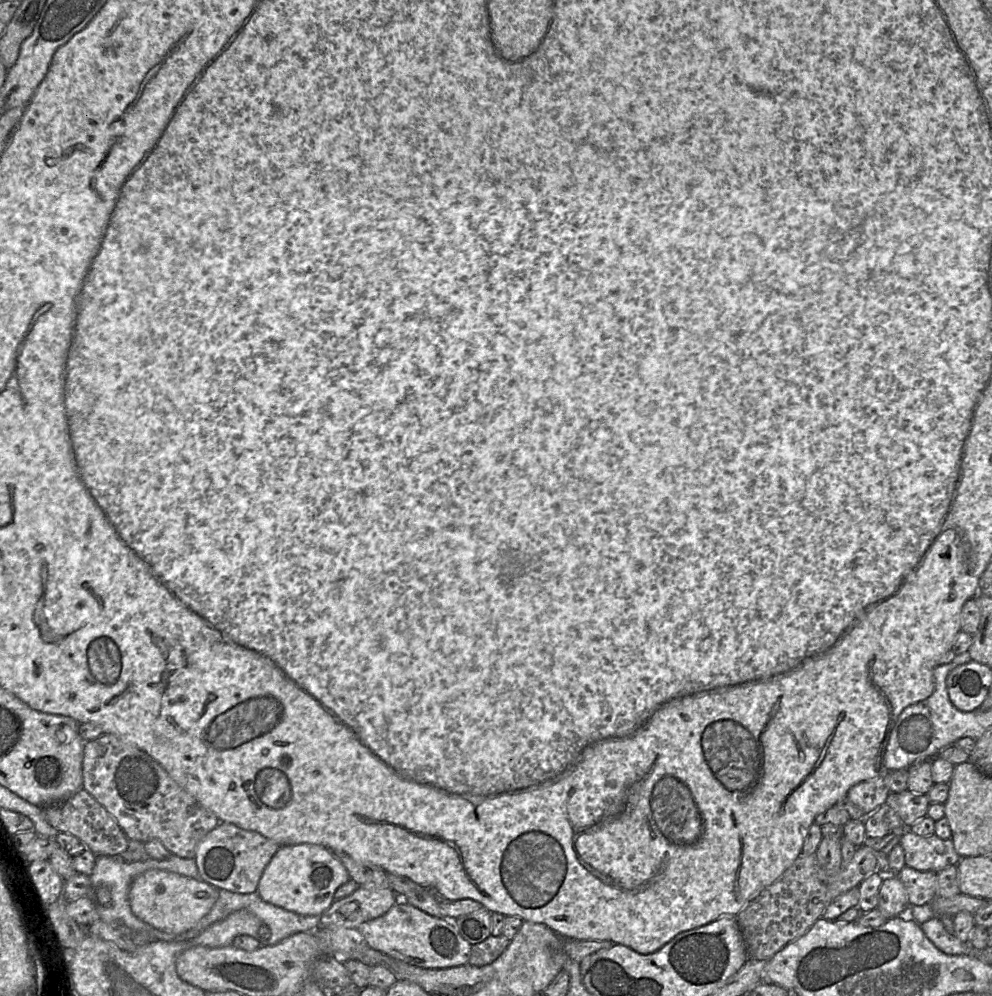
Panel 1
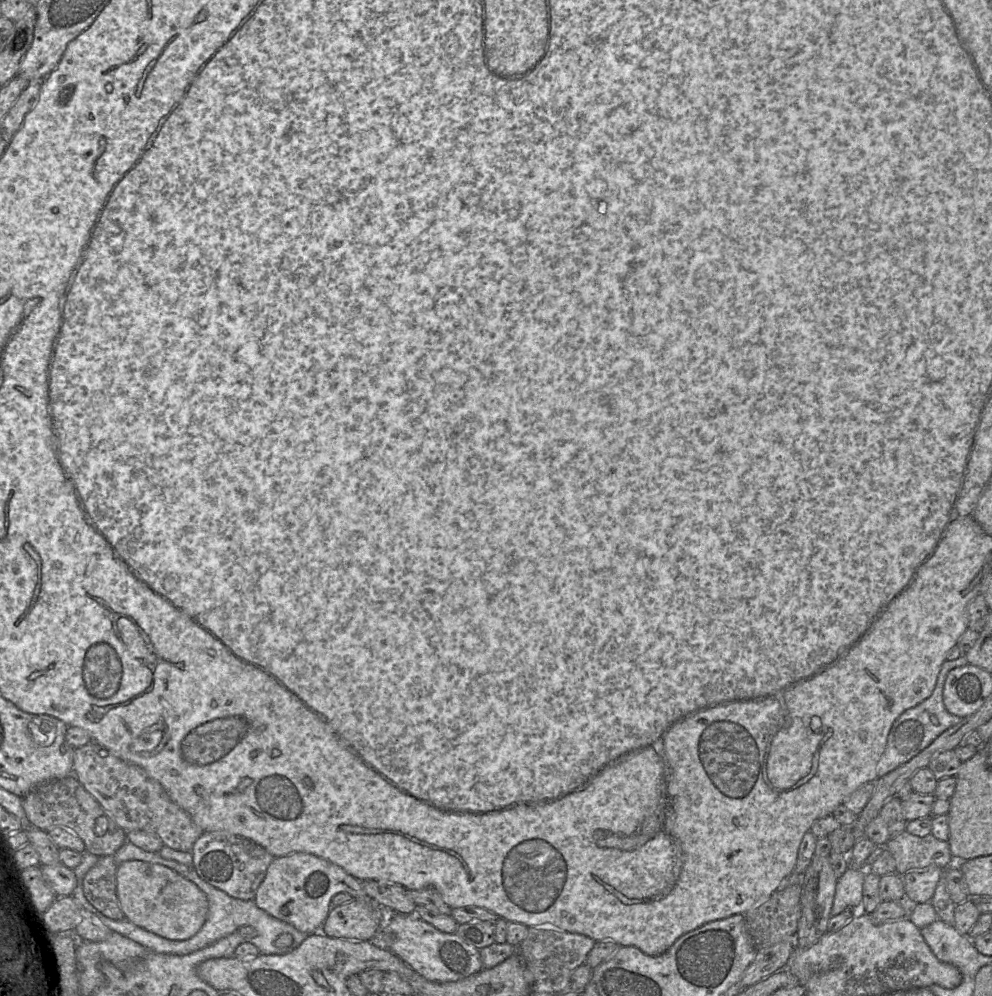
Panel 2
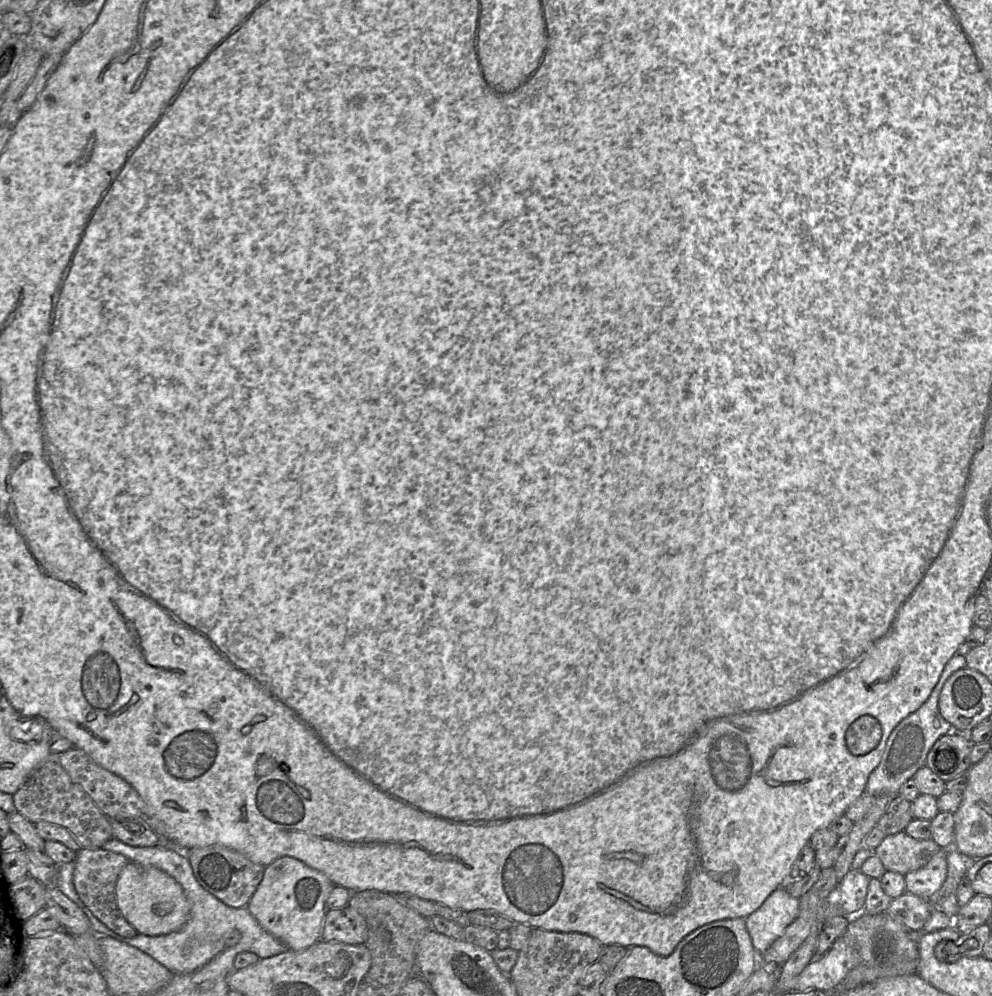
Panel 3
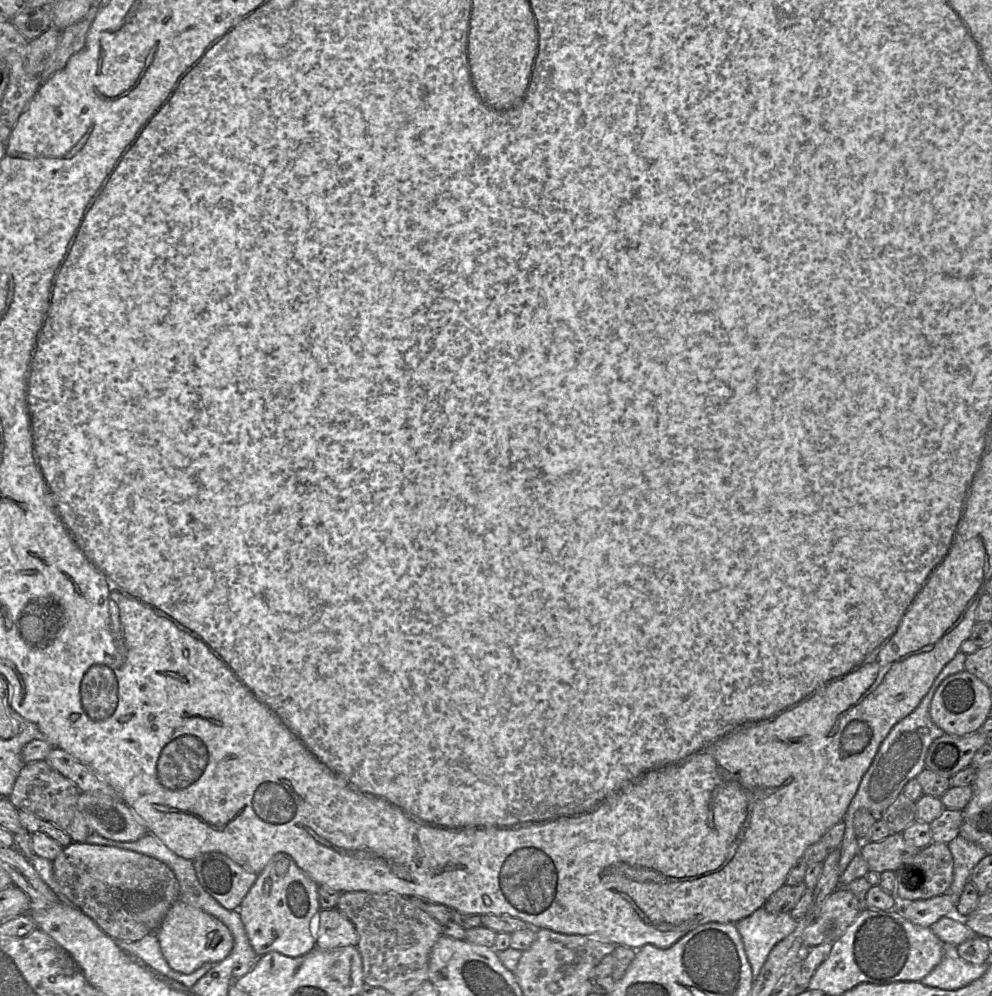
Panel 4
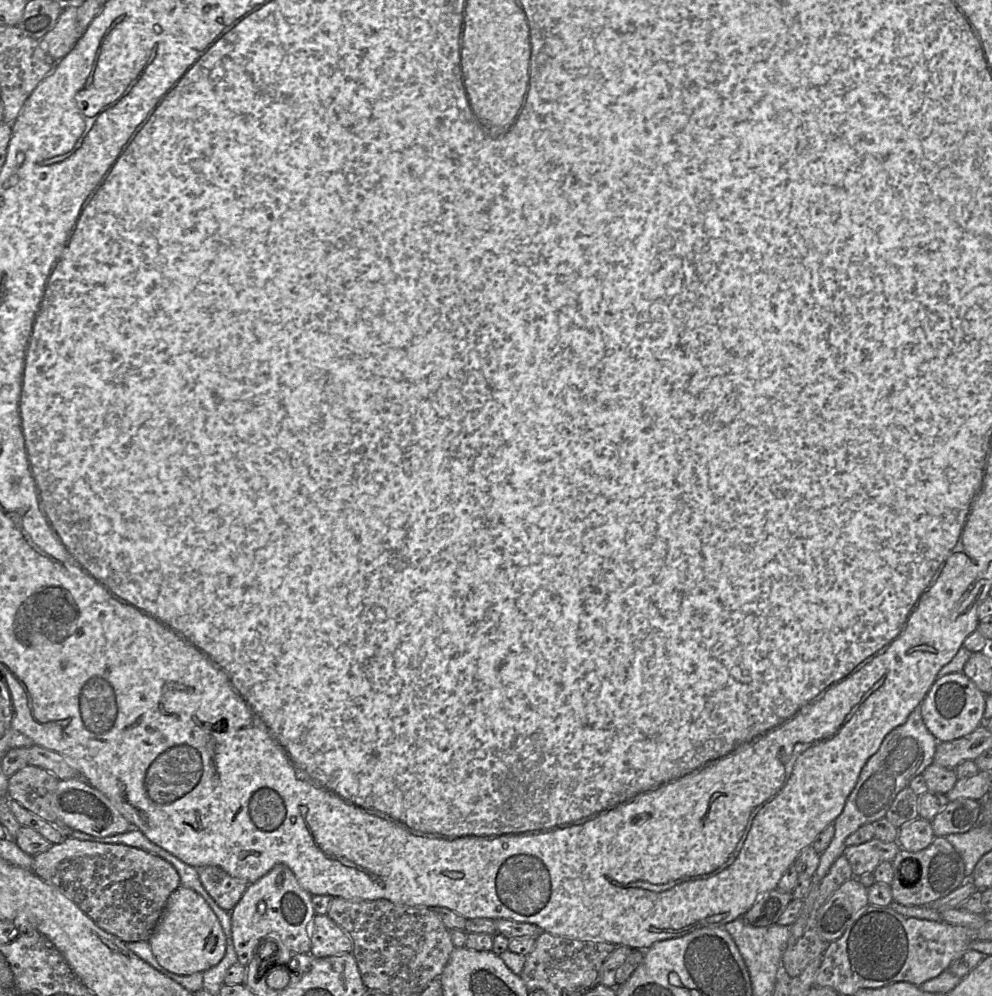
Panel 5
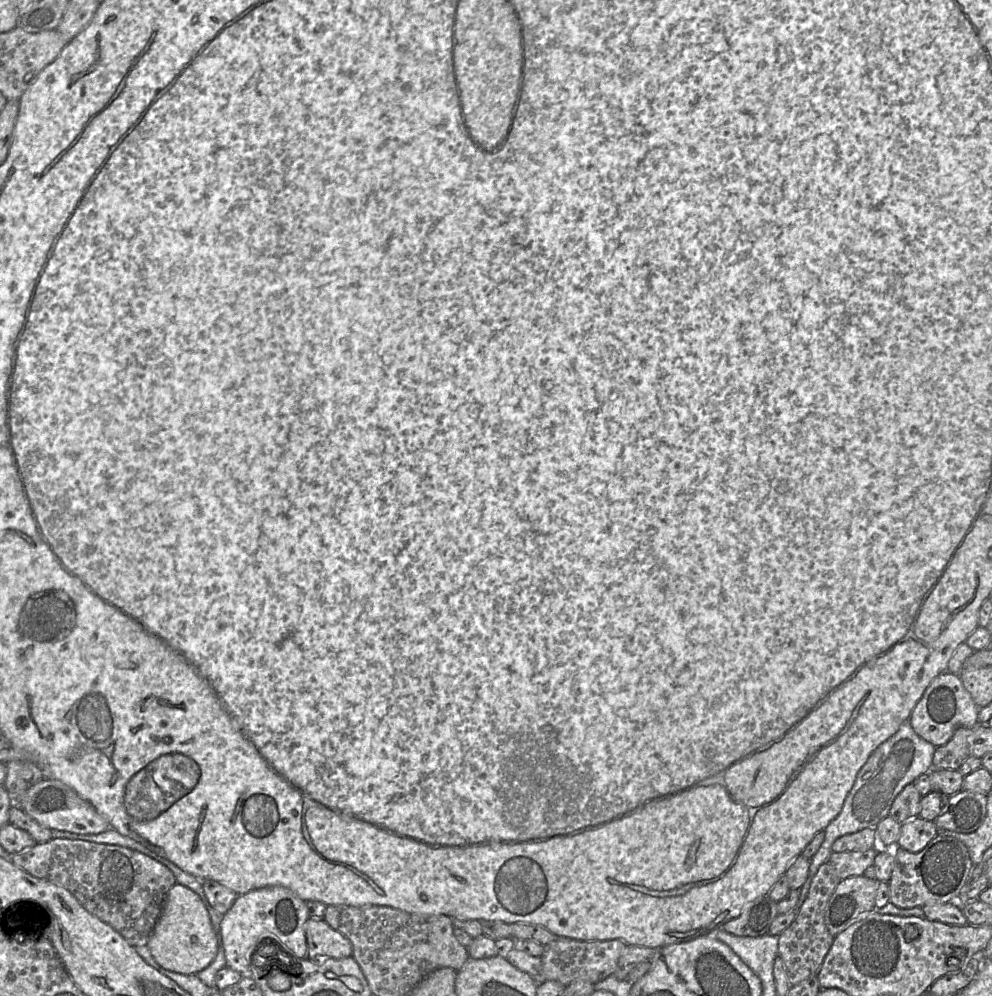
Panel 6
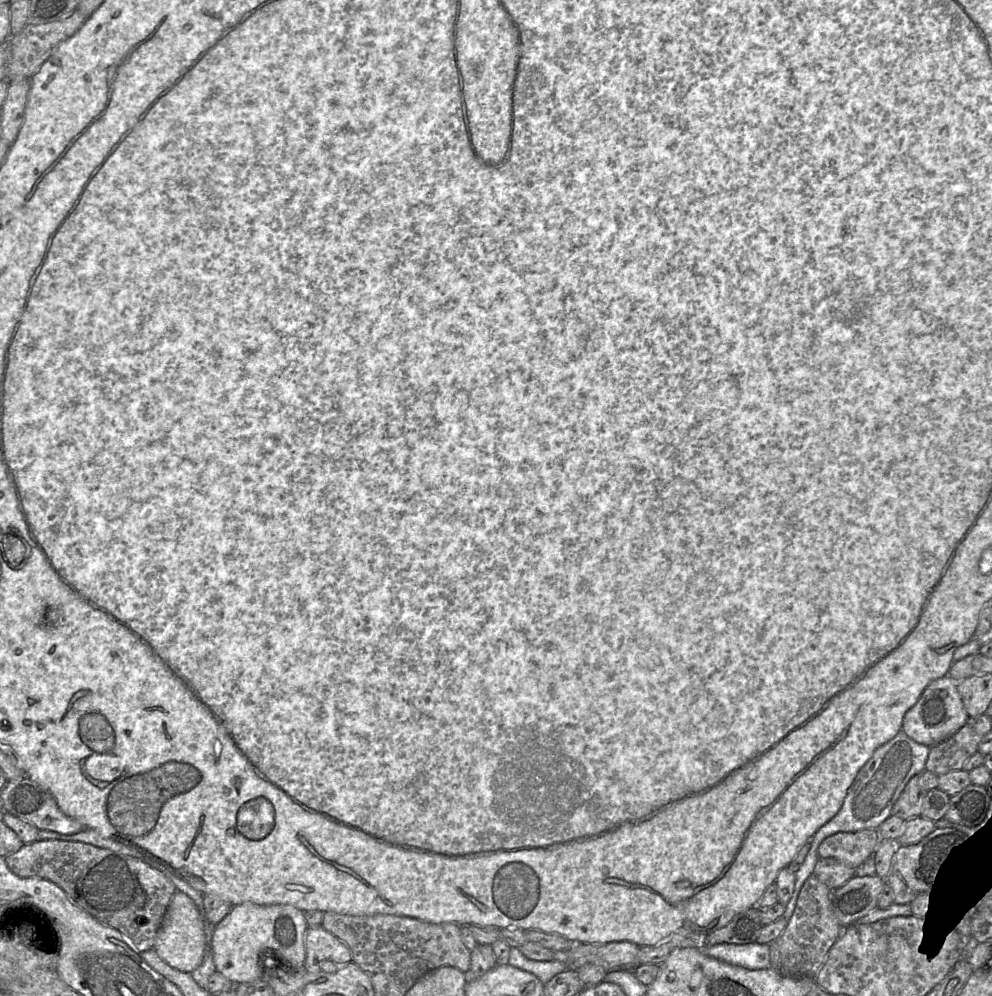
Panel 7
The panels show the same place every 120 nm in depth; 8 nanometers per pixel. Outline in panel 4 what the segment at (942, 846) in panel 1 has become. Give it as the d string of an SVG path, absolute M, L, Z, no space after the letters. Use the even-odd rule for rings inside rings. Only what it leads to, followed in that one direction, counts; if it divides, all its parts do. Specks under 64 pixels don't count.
M891 833L880 842L863 842L859 854L867 861L869 872L880 874L888 870L895 872L919 851L920 849L908 843L901 833Z

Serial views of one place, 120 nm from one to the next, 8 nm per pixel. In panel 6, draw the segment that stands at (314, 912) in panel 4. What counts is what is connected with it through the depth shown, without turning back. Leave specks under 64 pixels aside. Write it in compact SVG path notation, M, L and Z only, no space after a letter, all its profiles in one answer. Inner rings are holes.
M268 886L239 895L220 924L226 967L242 976L249 975L250 964L253 964L252 957L255 954L260 955L260 959L267 963L267 967L274 966L273 962L278 960L281 954L289 961L286 965L280 962L275 965L276 968L297 966L294 963L296 959L307 957L305 932L308 919L306 902L285 887Z

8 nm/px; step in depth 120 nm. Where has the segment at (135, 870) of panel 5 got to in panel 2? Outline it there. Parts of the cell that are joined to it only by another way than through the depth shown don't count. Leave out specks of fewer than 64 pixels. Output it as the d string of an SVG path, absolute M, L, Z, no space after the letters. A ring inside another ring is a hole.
M113 855L99 856L83 879L83 892L86 899L95 909L113 920L124 918L116 894L118 865Z

